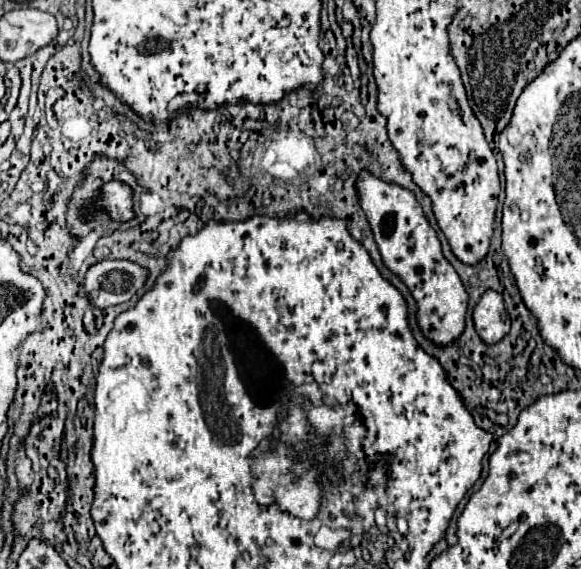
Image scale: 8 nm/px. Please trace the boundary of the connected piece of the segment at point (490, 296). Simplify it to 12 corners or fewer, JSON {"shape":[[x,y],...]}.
{"shape":[[485,291],[473,321],[485,343],[501,341],[511,319],[503,295]]}

